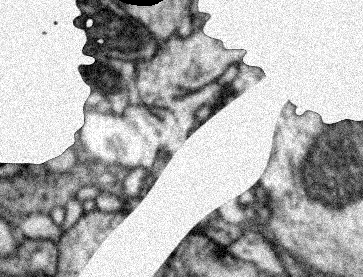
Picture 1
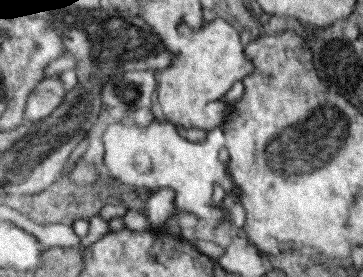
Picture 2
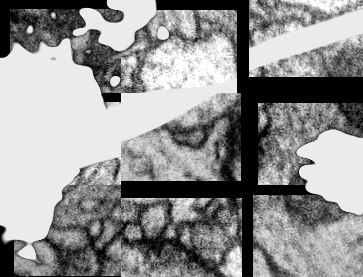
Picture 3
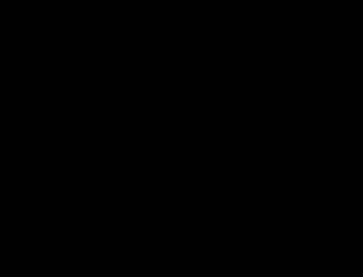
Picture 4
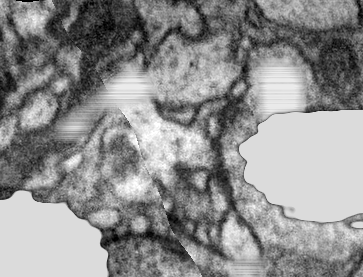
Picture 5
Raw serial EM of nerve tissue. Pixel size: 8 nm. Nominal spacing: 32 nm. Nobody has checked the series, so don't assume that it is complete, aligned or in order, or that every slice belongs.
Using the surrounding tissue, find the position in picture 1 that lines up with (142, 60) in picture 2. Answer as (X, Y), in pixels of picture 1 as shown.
(123, 51)

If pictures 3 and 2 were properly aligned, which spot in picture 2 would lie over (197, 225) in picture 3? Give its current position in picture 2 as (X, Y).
(201, 220)

